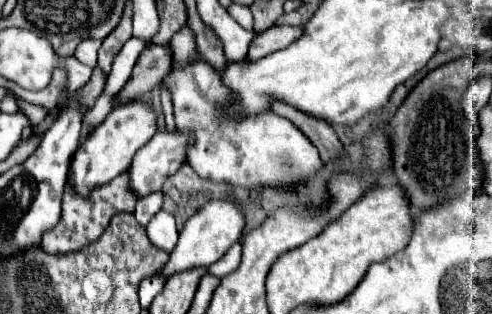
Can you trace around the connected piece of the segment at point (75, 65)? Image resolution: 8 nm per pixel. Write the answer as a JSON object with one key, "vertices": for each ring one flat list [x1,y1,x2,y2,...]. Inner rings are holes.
{"vertices":[[74,56,64,58,60,62,60,66,64,66,68,70,68,90,66,90,66,94,82,88,90,80,90,76,92,76,92,68,82,64,82,62,78,62]]}

